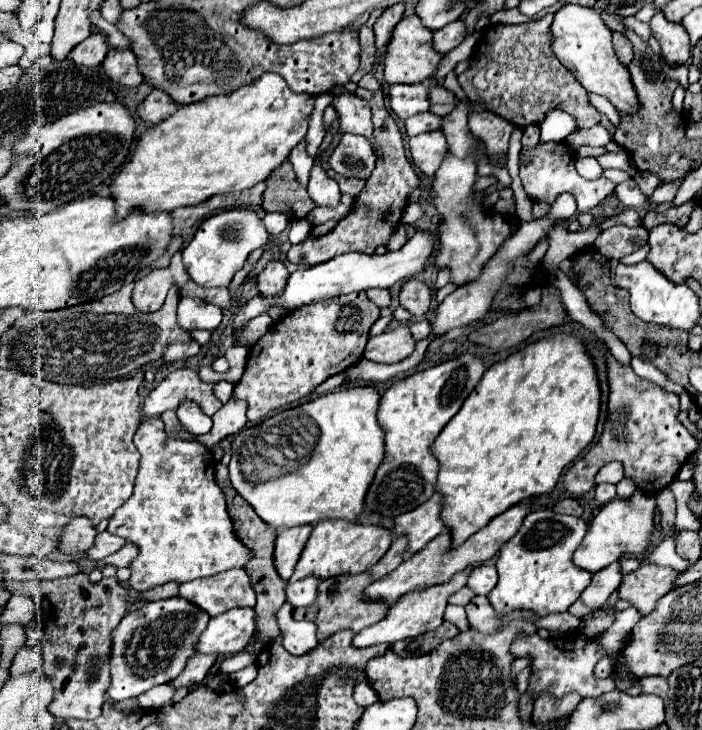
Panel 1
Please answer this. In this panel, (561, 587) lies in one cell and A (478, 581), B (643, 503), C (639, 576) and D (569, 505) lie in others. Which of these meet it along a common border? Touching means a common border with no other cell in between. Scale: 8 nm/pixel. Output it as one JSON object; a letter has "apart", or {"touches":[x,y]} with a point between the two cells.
{"A":{"touches":[497,575]},"B":{"touches":[575,550]},"C":"apart","D":{"touches":[565,513]}}

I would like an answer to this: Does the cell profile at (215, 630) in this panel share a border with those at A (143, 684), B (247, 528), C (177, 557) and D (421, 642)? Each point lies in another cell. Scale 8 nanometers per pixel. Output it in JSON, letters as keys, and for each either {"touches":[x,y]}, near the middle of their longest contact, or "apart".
{"A":{"touches":[199,635]},"B":{"touches":[254,624]},"C":"apart","D":"apart"}

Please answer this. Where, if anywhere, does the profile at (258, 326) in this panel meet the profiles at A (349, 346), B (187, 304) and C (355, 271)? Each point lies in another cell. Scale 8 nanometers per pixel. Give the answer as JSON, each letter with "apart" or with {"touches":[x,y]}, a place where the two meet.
{"A":{"touches":[262,335]},"B":"apart","C":{"touches":[248,321]}}

